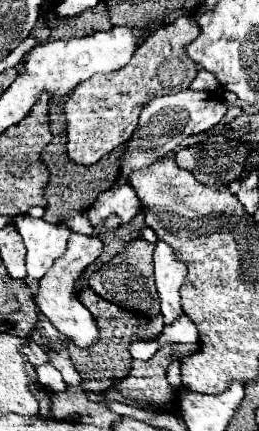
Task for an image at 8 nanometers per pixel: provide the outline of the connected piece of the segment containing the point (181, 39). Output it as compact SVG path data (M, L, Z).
M179 17L175 23L159 27L137 47L131 61L113 73L95 73L91 79L79 83L65 101L65 149L67 157L79 165L93 165L97 159L123 145L135 123L139 111L149 97L165 95L167 89L187 89L197 73L197 65L187 59L183 47L199 35L195 17Z

